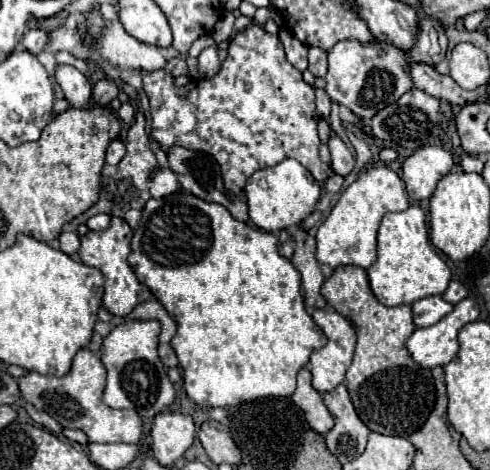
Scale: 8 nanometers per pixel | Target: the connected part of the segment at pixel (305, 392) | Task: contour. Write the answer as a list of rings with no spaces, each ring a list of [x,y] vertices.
[[[303,367],[297,375],[297,389],[291,397],[295,401],[295,405],[305,413],[307,423],[311,425],[313,431],[325,435],[335,423],[331,419],[331,413],[327,411],[321,393],[313,389],[311,385],[311,371],[307,367]]]

